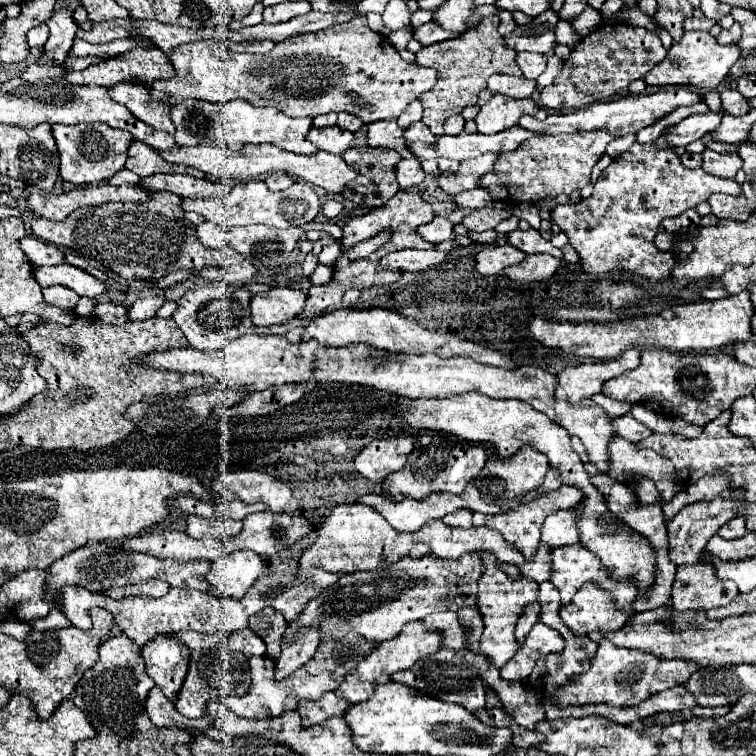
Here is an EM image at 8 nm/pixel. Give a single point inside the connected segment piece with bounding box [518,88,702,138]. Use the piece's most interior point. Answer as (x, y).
(630, 114)

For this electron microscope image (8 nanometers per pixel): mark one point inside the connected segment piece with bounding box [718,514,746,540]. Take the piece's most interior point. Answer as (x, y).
(735, 528)

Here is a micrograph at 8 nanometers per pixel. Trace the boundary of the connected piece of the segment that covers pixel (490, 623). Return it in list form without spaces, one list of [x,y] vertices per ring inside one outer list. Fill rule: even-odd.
[[[480,550],[478,554],[482,554],[486,570],[478,580],[478,596],[476,596],[476,606],[484,618],[484,634],[480,638],[480,648],[482,652],[486,652],[488,658],[492,658],[492,662],[500,668],[504,666],[516,652],[518,652],[518,640],[514,638],[514,628],[518,622],[518,616],[522,614],[524,606],[536,600],[538,594],[538,584],[530,578],[518,578],[516,582],[512,582],[496,564],[496,556],[488,550]]]

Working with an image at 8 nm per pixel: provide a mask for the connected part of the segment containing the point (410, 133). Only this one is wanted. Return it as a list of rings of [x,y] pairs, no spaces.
[[[414,122],[412,126],[408,126],[404,132],[404,140],[406,142],[426,142],[426,144],[438,142],[438,138],[422,122]]]

